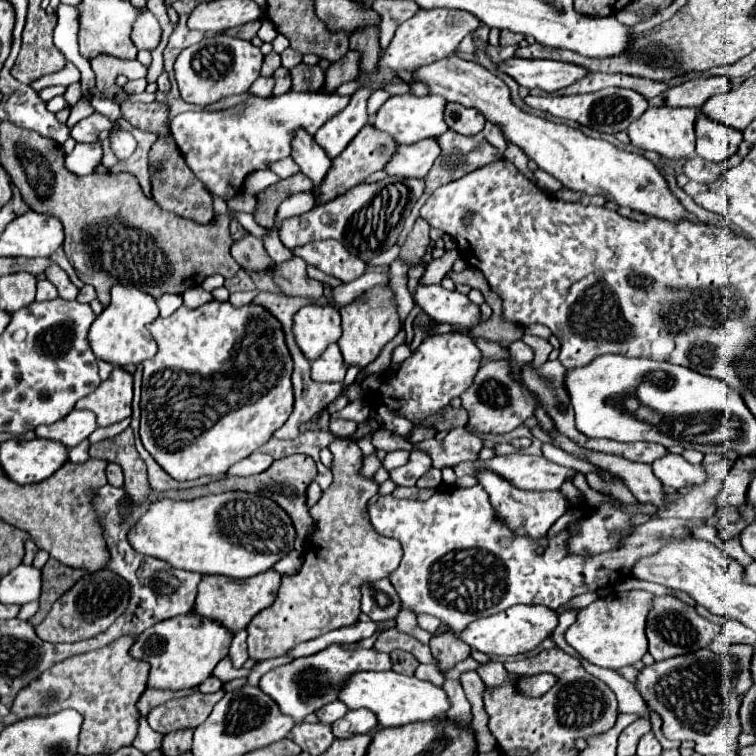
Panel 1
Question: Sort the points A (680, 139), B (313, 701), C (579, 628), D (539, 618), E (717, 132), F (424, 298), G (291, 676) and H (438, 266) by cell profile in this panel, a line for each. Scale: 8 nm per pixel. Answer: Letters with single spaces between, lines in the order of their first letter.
A
B G
C
D
E
F
H

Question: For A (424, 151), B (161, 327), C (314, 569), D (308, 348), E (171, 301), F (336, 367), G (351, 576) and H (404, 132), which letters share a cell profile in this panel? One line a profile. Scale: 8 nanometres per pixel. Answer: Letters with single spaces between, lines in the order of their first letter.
A
B
C G
D
E
F
H

